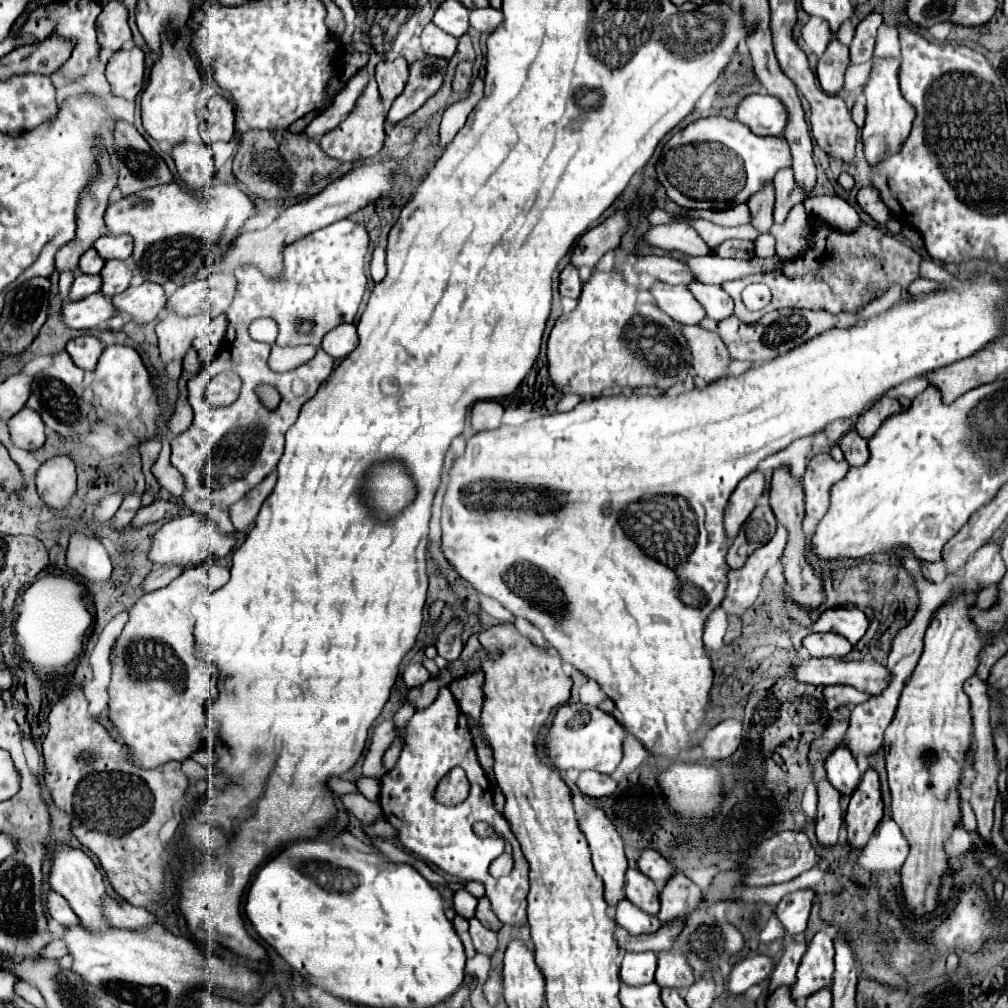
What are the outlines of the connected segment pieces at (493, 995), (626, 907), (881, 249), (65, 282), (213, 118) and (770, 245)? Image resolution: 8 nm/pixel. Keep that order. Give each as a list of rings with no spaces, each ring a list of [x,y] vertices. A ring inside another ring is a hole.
[[[490,971],[490,977],[488,977],[488,981],[484,983],[484,995],[486,995],[486,999],[488,999],[488,1003],[490,1003],[492,1007],[498,1003],[500,991],[502,991],[500,971]]]
[[[628,899],[616,907],[616,923],[622,925],[630,935],[648,935],[656,933],[662,927],[654,915],[640,911],[636,905],[628,903]]]
[[[808,217],[806,231],[810,245],[796,259],[788,259],[780,263],[770,273],[758,273],[736,281],[722,283],[722,289],[734,299],[734,315],[744,323],[758,321],[764,313],[796,307],[796,309],[826,309],[830,313],[858,313],[874,299],[882,297],[894,283],[902,287],[906,293],[904,301],[914,295],[908,293],[908,285],[920,277],[920,253],[894,239],[890,233],[872,227],[868,223],[860,223],[860,227],[852,233],[842,233],[832,229],[826,221],[818,217]],[[750,283],[766,283],[772,287],[772,301],[766,309],[752,313],[742,305],[740,293]]]
[[[64,271],[60,273],[60,295],[62,295],[62,303],[68,303],[68,287],[72,285],[72,279],[74,279],[74,273],[72,271]]]
[[[214,95],[206,107],[206,113],[200,115],[200,135],[206,145],[216,141],[232,141],[234,137],[234,107],[222,95]]]
[[[761,235],[755,242],[755,254],[761,258],[768,258],[774,256],[775,253],[775,239],[772,235]]]

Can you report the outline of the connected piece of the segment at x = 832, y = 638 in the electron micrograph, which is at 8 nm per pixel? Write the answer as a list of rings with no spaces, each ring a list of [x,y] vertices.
[[[810,633],[804,637],[804,649],[810,657],[844,657],[850,653],[852,645],[836,633]]]

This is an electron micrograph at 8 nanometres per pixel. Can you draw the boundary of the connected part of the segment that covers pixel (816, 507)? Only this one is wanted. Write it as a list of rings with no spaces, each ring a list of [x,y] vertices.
[[[818,453],[810,459],[802,477],[806,493],[806,515],[822,515],[828,511],[832,483],[844,479],[848,473],[848,461],[834,461],[830,453]]]

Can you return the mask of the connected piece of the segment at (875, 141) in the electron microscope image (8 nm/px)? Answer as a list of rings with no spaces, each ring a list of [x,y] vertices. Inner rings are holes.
[[[880,59],[872,73],[870,79],[864,87],[864,95],[868,99],[866,103],[866,123],[862,127],[862,143],[864,143],[864,157],[870,165],[878,165],[884,157],[890,157],[898,153],[908,139],[912,121],[914,121],[914,107],[902,97],[900,87],[898,87],[898,59]]]

